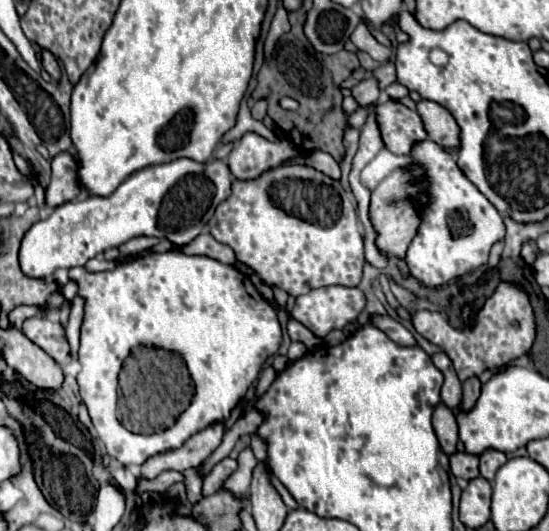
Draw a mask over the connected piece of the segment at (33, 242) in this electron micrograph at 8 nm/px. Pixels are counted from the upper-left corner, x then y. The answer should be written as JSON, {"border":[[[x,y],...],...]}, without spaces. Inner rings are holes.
{"border":[[[177,158],[167,164],[147,166],[131,174],[111,196],[79,196],[73,202],[57,206],[49,212],[47,218],[37,220],[27,234],[23,236],[19,248],[19,264],[21,270],[29,278],[49,280],[53,278],[55,270],[63,268],[69,270],[73,266],[85,266],[87,260],[103,254],[107,248],[117,248],[123,242],[135,236],[163,236],[177,246],[191,242],[197,234],[201,234],[211,220],[215,208],[231,194],[231,172],[225,162],[211,160],[211,162],[195,162],[189,158]]]}

